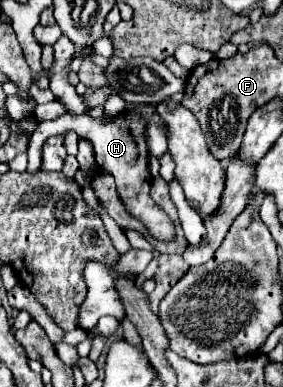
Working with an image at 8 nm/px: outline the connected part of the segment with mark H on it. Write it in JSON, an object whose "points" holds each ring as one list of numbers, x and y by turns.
{"points":[[64,114,52,122,46,122,46,136,56,136,58,130,62,130,64,134,68,130,74,130,80,138,86,138,92,142,94,152,96,152,96,164,102,170,108,170,114,178,116,178,116,192,126,208,126,212,134,218,138,218,150,232,150,236,154,236,156,240,162,242,170,242,176,234,176,224,174,220,168,218,168,214,154,204,154,200,150,198,150,184,152,184,152,176,148,172,148,146,146,146,146,122,138,116,138,114,120,114,116,116,112,122,104,122,102,118,94,120,90,116,72,116,72,114]]}

